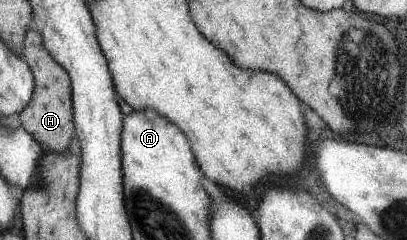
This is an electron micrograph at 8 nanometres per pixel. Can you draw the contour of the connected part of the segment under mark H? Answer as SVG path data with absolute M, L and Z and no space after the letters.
M34 25L27 28L21 52L34 72L35 90L30 102L18 113L20 128L31 133L46 153L70 151L70 146L76 140L75 122L72 122L74 98L70 98L70 74L44 46L43 35Z

